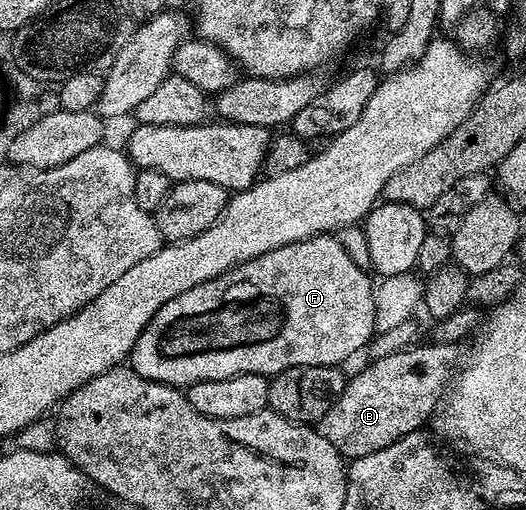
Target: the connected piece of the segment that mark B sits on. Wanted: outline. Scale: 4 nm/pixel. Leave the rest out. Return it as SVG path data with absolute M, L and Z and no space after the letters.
M447 343L426 345L385 354L346 381L342 394L315 426L323 440L335 444L342 458L371 456L371 452L379 452L379 448L387 448L387 444L422 429L424 422L438 413L439 403L458 369L459 350Z

